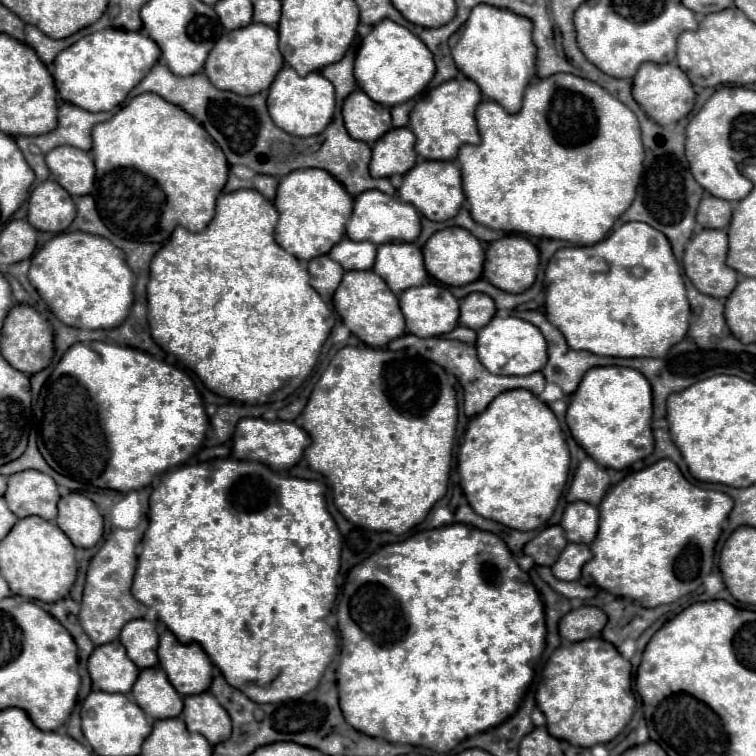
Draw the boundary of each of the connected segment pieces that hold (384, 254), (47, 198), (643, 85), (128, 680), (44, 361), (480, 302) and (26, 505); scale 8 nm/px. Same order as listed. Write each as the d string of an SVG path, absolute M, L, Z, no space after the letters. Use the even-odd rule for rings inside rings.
M407 242L381 244L377 248L373 272L381 276L395 294L413 288L415 284L423 284L427 278L421 248Z
M53 180L41 182L29 198L29 214L27 220L33 228L61 234L65 232L75 218L73 198Z
M645 62L639 72L633 78L633 100L645 110L649 118L653 118L657 124L673 124L685 118L693 106L695 106L695 90L685 76L685 72L675 64L653 64Z
M119 640L97 646L89 656L87 668L93 686L103 692L127 694L139 674L139 668L127 658L127 652Z
M15 304L3 324L1 330L1 354L3 358L17 368L23 374L35 374L41 372L51 364L53 358L53 328L51 324L31 306L27 304Z
M473 292L471 296L465 296L461 300L461 316L459 322L467 328L479 330L495 316L495 304L493 300L483 292Z
M23 470L9 476L5 502L17 518L41 516L55 520L59 492L51 476L35 470Z

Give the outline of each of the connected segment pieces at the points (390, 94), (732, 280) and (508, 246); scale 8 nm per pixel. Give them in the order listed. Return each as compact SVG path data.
M393 20L379 22L371 34L363 40L355 58L355 80L371 100L383 106L395 106L407 102L423 92L435 74L435 62L431 50L407 28Z
M701 230L689 240L685 248L685 256L683 256L683 268L689 280L693 282L693 286L701 294L707 294L713 298L725 298L733 292L739 278L733 268L725 266L725 256L727 256L727 232L725 230Z
M503 236L487 246L483 278L503 292L525 292L537 276L539 252L525 236Z

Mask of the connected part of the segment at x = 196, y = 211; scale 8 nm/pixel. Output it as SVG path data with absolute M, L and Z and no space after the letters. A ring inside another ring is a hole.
M145 92L145 94L139 94L139 96L131 98L129 104L125 104L111 120L107 120L103 124L97 124L93 128L93 150L91 150L91 154L93 154L93 160L95 160L95 168L97 168L97 174L95 174L95 204L97 204L101 220L105 222L105 226L113 234L117 234L121 238L127 238L127 240L137 240L137 242L159 242L159 244L163 244L163 242L169 240L175 226L183 226L189 232L205 230L205 226L215 216L215 200L221 194L221 190L227 182L227 172L229 172L229 166L227 166L227 160L225 160L221 148L211 140L211 136L207 136L205 128L193 116L185 114L179 106L163 100L161 96L155 96L153 92Z

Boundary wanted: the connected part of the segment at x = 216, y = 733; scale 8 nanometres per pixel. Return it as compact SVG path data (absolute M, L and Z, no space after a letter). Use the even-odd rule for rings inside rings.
M211 692L199 696L187 696L183 708L183 720L191 732L203 734L209 744L219 744L231 736L229 714L221 708Z

